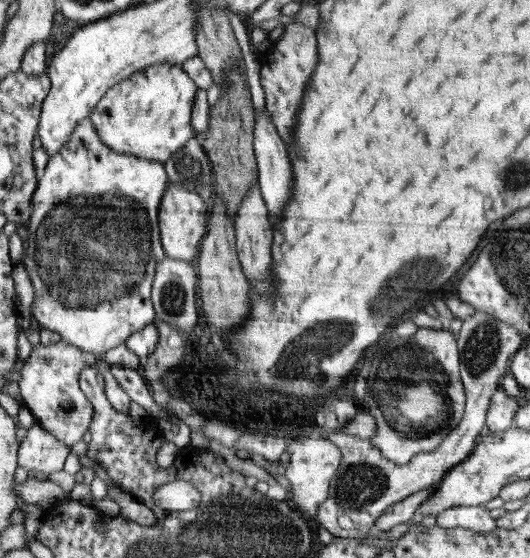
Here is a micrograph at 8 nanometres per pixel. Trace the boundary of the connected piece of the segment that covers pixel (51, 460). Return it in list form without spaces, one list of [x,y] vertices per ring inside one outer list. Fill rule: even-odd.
[[[35,421],[27,430],[21,450],[18,451],[18,464],[22,465],[27,472],[32,470],[48,477],[63,469],[69,452],[69,446]]]

